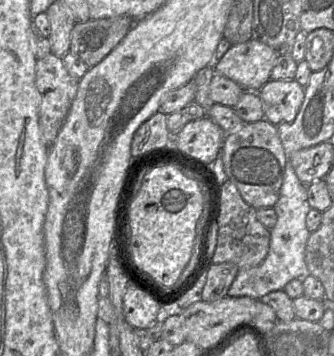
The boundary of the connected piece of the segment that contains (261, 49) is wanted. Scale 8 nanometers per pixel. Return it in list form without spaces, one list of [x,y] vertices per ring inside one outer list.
[[[252,38],[231,45],[215,65],[215,74],[233,80],[244,91],[258,92],[271,79],[271,71],[278,56],[273,48]]]

